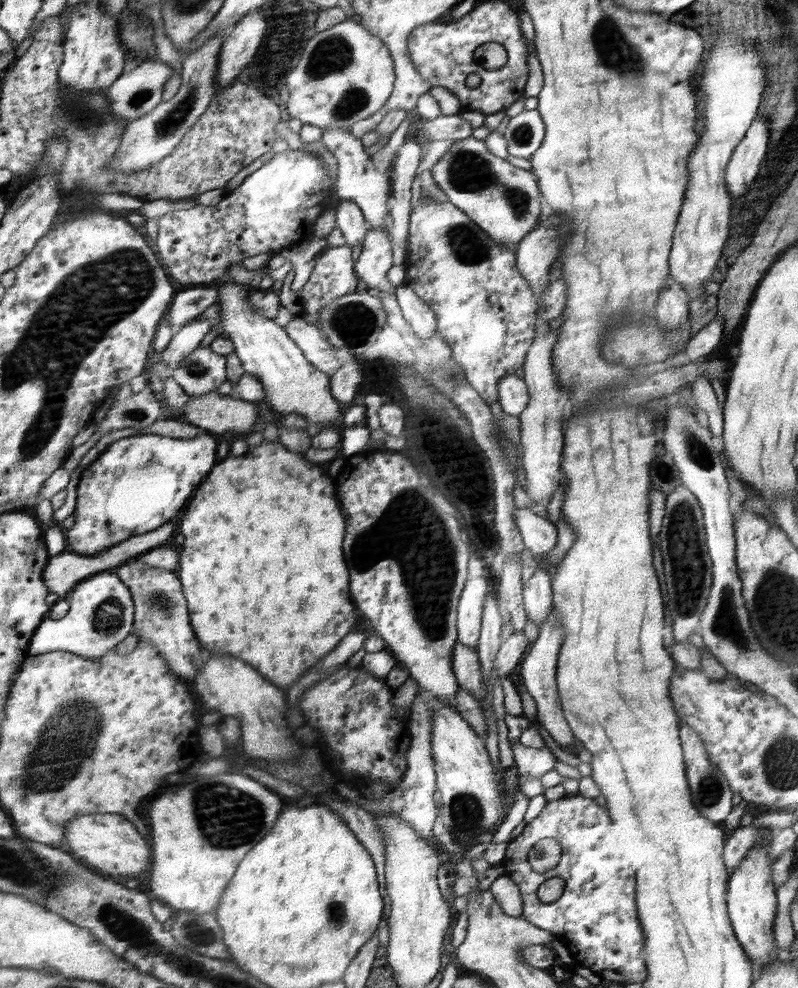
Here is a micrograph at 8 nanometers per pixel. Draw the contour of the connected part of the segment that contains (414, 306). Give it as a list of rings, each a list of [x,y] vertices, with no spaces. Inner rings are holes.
[[[403,284],[396,288],[395,295],[401,313],[412,330],[420,338],[435,334],[435,312],[411,289]]]

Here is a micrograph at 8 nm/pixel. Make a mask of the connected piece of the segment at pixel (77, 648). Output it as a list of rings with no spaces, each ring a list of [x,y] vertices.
[[[112,570],[96,574],[81,582],[70,598],[70,612],[60,620],[48,618],[34,635],[30,654],[39,655],[57,650],[75,652],[88,659],[104,658],[135,632],[135,597],[122,577]]]

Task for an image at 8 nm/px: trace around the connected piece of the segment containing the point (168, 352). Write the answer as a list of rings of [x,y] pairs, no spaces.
[[[209,320],[188,323],[177,335],[175,335],[162,354],[159,363],[149,367],[147,379],[159,376],[163,383],[168,382],[178,367],[187,360],[188,356],[196,352],[205,343],[208,343],[213,332],[213,324]]]

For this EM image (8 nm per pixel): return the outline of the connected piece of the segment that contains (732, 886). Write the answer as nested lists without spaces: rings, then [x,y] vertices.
[[[767,836],[757,842],[745,859],[732,870],[731,882],[728,884],[727,900],[728,912],[731,914],[732,924],[735,926],[735,936],[740,945],[751,957],[752,963],[762,969],[768,966],[770,954],[774,952],[776,920],[776,886],[772,884],[772,860],[766,856],[766,844],[772,838]]]

